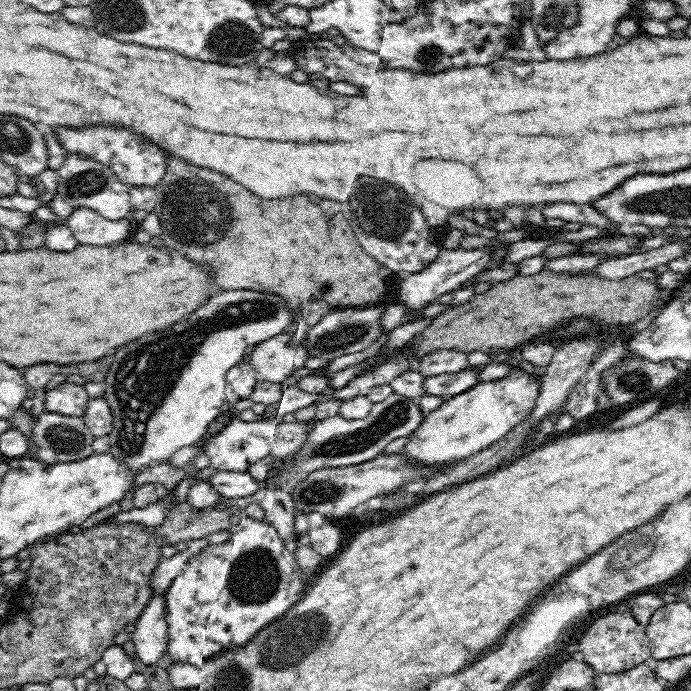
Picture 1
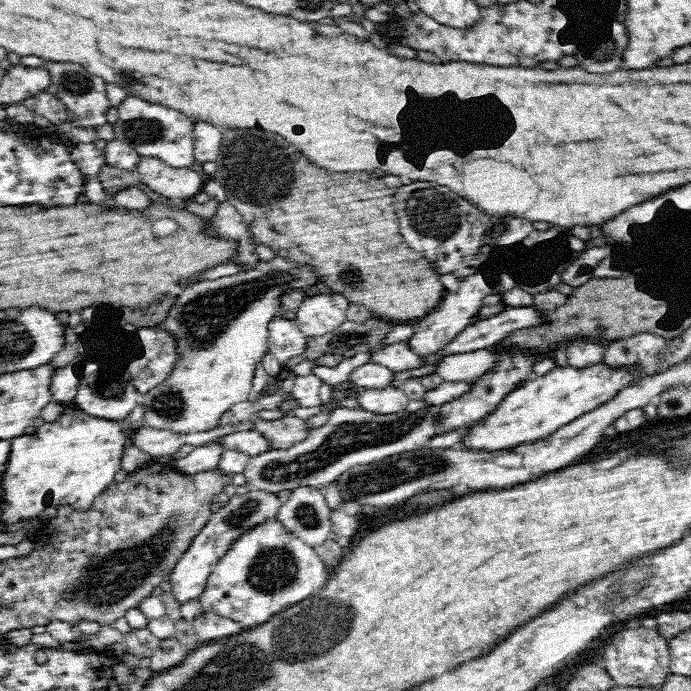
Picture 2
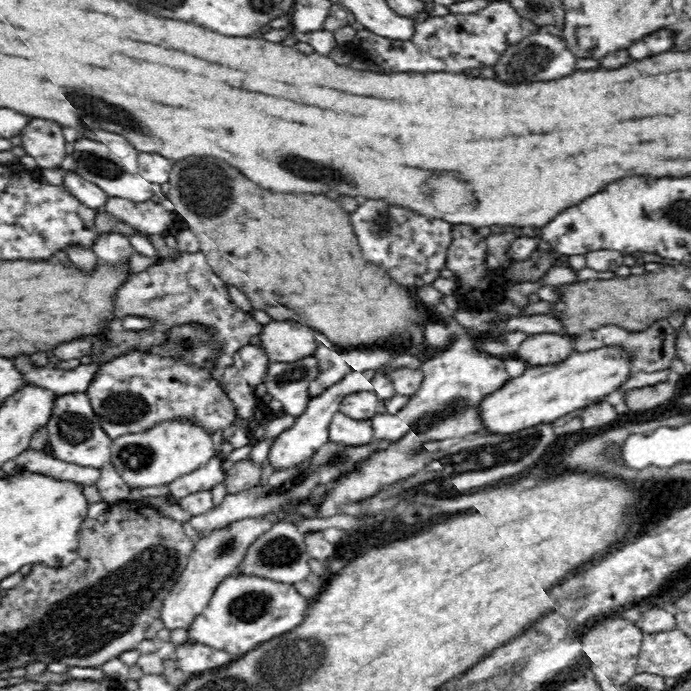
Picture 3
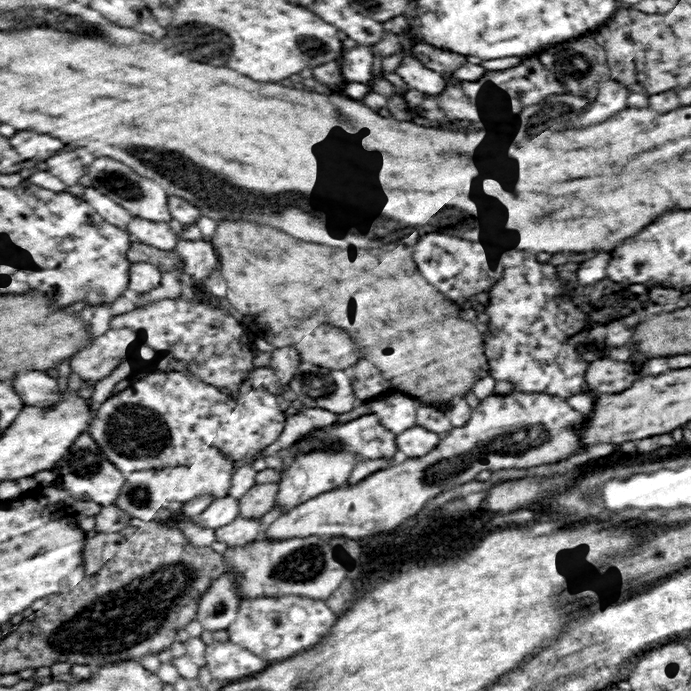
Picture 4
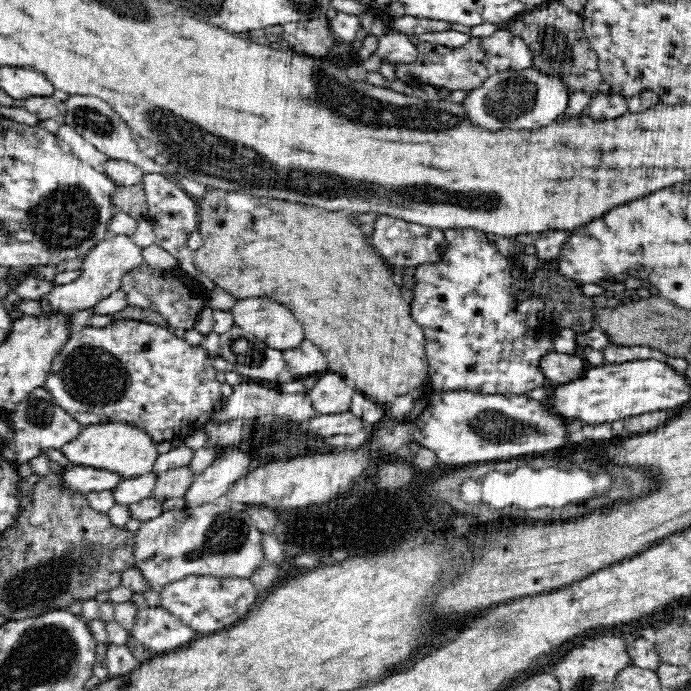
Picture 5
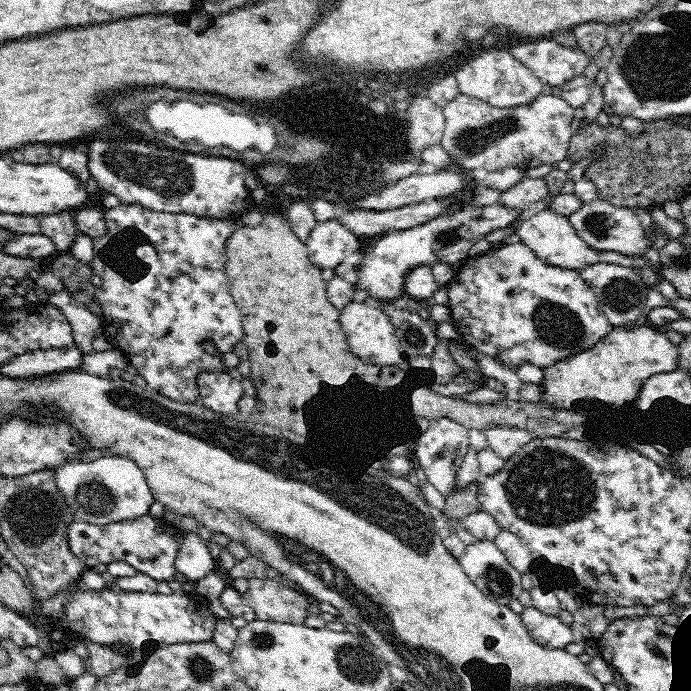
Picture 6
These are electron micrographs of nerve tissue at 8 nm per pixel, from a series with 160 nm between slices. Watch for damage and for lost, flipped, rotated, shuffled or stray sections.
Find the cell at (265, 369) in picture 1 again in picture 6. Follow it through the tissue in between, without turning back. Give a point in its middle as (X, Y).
(371, 337)

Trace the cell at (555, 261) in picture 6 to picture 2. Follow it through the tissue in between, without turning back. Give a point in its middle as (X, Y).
(221, 327)

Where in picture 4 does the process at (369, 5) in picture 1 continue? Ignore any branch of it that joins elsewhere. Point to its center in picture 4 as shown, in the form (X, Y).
(425, 81)

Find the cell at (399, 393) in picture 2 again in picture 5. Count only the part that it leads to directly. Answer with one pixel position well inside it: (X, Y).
(248, 401)

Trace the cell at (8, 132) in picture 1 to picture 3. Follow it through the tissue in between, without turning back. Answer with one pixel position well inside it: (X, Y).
(43, 139)

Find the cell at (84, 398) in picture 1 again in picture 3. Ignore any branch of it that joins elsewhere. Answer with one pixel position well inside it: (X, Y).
(60, 382)

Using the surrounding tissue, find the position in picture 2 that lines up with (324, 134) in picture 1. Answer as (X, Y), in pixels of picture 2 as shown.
(387, 98)

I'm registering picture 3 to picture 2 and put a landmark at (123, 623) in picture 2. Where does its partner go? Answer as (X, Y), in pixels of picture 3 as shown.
(106, 662)

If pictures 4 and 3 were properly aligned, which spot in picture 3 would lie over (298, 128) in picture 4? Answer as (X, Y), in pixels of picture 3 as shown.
(264, 84)

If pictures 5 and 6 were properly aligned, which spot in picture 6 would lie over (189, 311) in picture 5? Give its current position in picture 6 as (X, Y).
(451, 368)

